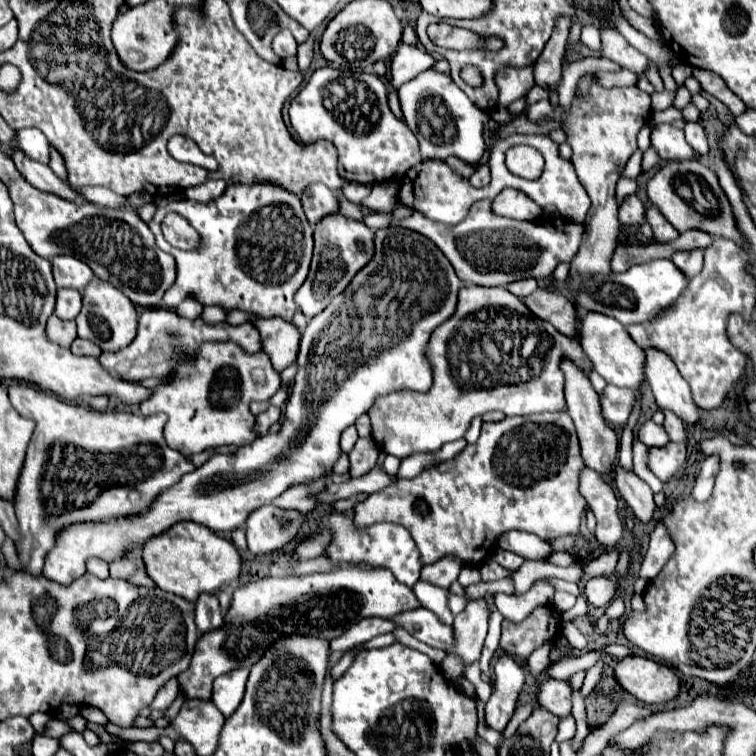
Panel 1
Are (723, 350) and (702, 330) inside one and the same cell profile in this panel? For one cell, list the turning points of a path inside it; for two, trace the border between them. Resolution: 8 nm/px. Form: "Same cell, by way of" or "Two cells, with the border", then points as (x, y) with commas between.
Same cell, by way of (708, 342)

